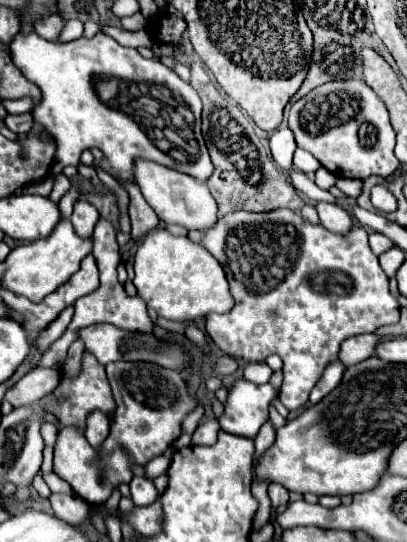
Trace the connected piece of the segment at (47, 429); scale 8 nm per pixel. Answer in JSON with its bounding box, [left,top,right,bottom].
[40,421,58,447]

